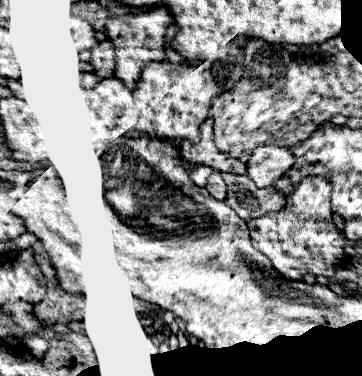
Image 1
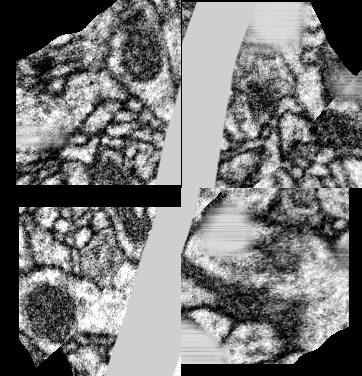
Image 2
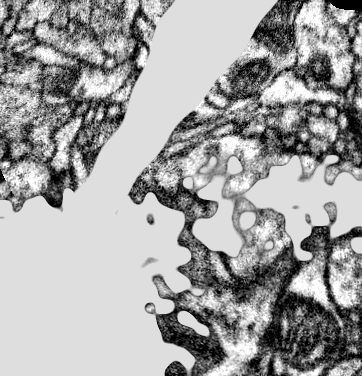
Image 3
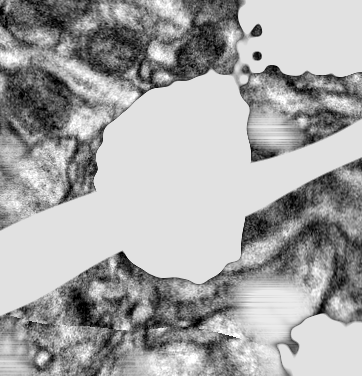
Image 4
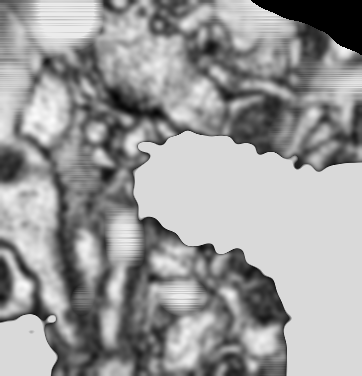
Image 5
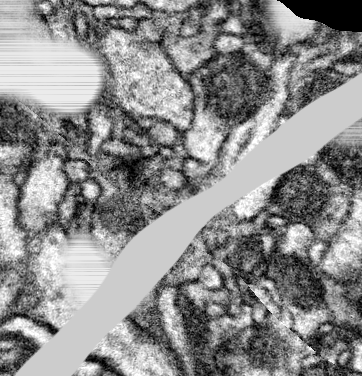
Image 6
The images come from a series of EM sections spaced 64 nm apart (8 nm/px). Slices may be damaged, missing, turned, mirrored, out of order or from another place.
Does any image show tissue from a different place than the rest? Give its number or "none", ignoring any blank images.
1

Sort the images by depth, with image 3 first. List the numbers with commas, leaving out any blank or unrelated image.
3, 2, 5, 4, 6

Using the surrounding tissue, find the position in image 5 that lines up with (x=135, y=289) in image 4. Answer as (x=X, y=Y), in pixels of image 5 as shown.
(x=124, y=161)

